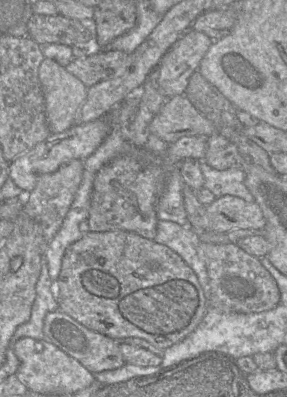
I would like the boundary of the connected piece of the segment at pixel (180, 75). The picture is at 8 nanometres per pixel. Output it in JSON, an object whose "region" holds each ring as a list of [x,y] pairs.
{"region":[[[189,29],[163,55],[155,70],[157,88],[166,99],[185,94],[191,75],[213,42],[203,32]]]}

